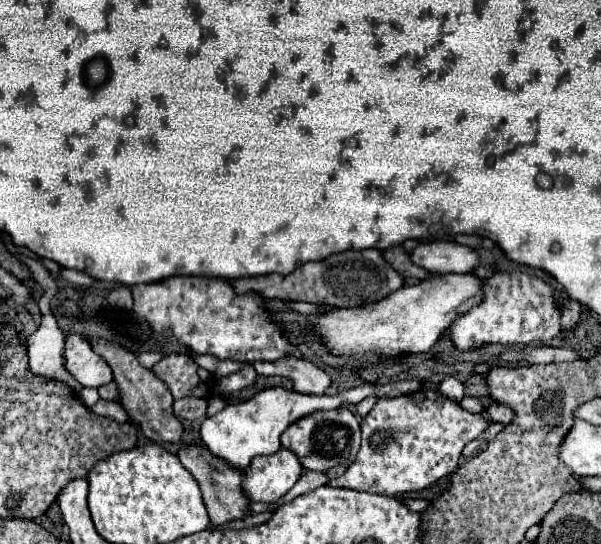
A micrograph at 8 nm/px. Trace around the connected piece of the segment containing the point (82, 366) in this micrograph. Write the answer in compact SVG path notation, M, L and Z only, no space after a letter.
M70 334L66 338L64 356L66 356L68 372L82 386L100 388L100 386L112 382L110 366L90 348L88 340L84 340L80 334Z

